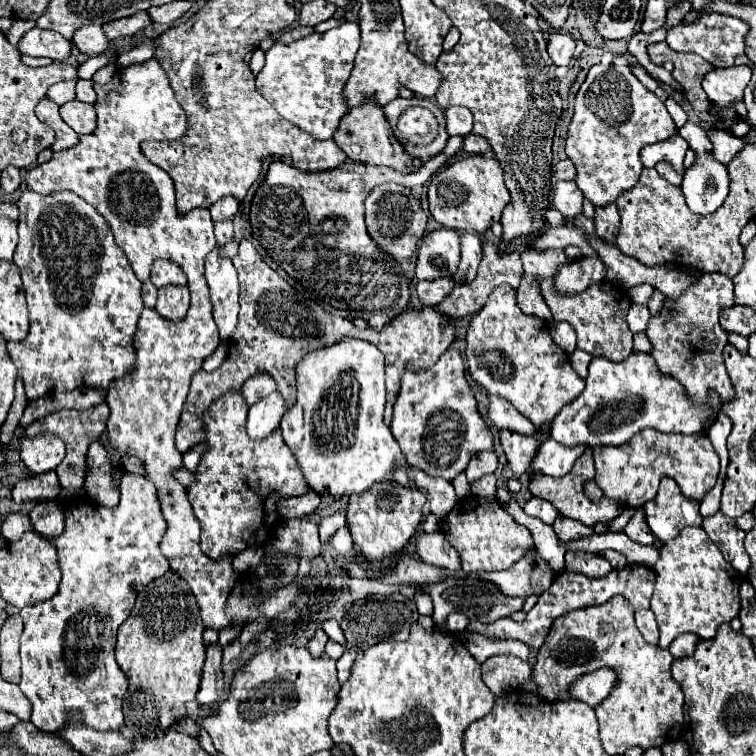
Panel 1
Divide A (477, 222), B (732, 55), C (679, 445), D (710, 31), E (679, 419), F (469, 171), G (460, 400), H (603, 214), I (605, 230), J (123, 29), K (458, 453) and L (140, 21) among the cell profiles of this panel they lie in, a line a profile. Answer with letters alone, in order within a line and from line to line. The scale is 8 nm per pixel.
A F
B D
C
E
G K
H I
J L

